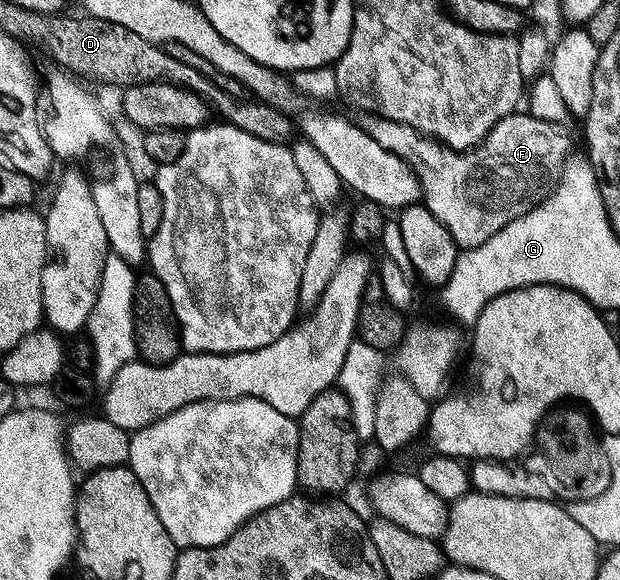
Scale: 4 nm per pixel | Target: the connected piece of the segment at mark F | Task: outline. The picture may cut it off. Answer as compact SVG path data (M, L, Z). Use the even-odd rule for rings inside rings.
M375 113L365 114L362 126L367 135L374 137L374 141L382 145L382 149L394 153L402 161L408 163L412 172L420 178L423 205L428 207L430 213L449 230L458 248L467 249L490 241L490 237L494 237L494 233L510 225L510 221L530 213L539 203L543 203L545 197L560 182L564 163L570 158L573 148L571 149L572 139L568 136L567 126L539 119L531 113L520 114L513 113L502 117L502 121L498 121L490 129L487 137L469 151L453 151L452 148L437 143L435 139L421 135L418 129L410 125L381 119Z

